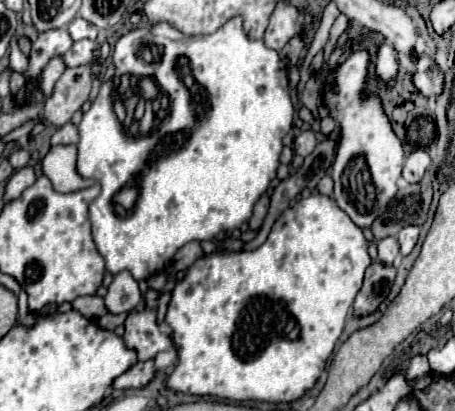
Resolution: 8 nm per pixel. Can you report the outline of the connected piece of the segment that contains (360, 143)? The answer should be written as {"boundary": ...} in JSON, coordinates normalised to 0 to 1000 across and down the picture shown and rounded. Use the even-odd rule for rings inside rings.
{"boundary":[[[809,119],[774,124],[756,153],[716,168],[708,163],[708,246],[725,270],[725,285],[743,299],[747,338],[738,387],[730,401],[734,484],[765,518],[787,552],[813,552],[835,528],[853,489],[870,474],[870,440],[888,401],[884,348],[862,319],[857,290],[840,265],[840,241],[826,226],[809,231],[818,139]]]}

